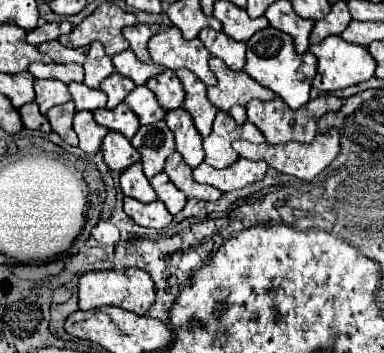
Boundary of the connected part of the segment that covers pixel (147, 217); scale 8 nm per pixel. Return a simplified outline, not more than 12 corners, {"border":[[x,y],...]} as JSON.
{"border":[[124,197],[124,211],[142,227],[162,229],[172,215],[162,201]]}

